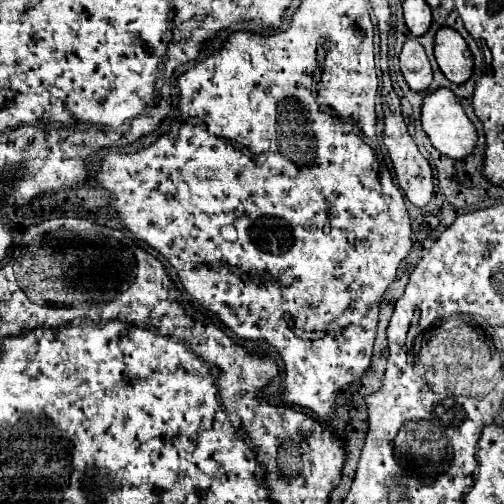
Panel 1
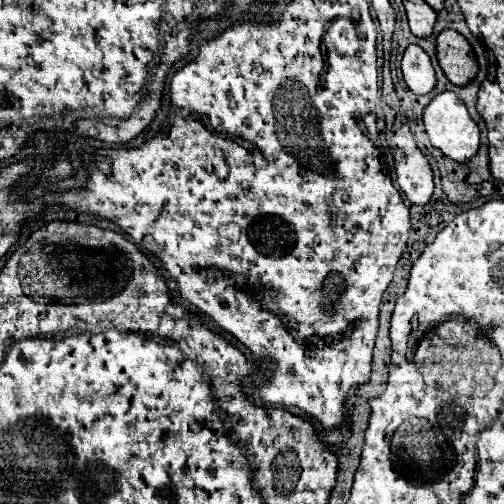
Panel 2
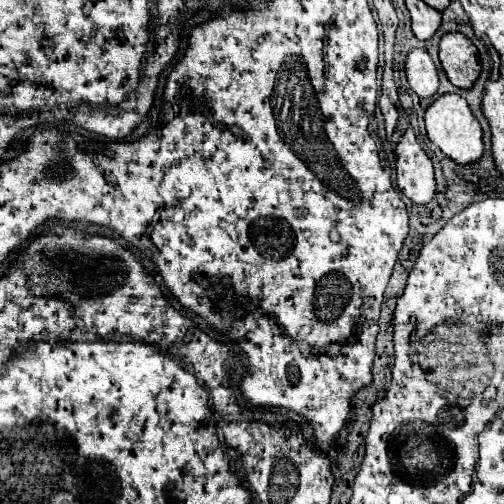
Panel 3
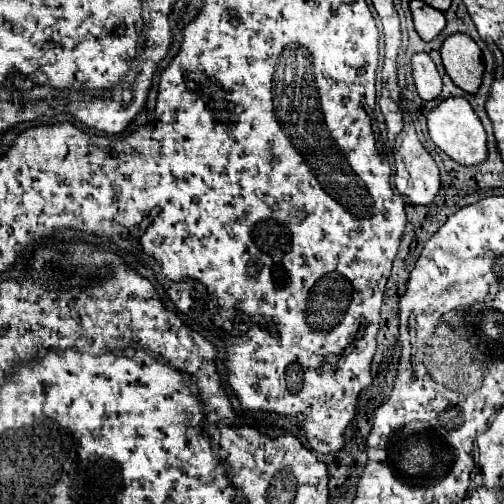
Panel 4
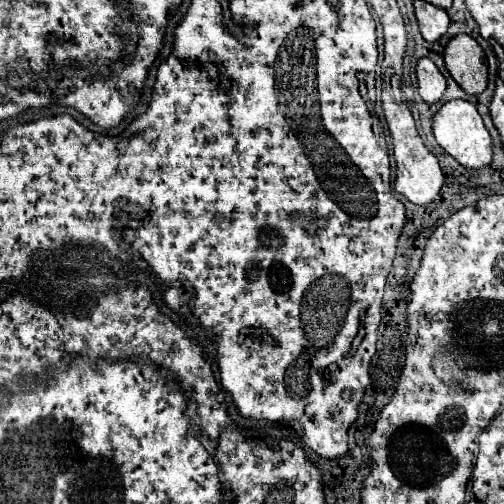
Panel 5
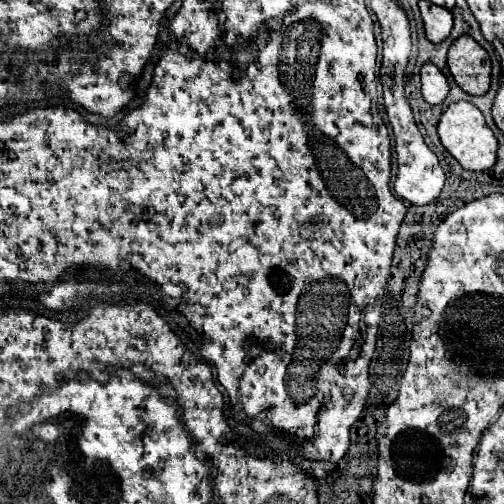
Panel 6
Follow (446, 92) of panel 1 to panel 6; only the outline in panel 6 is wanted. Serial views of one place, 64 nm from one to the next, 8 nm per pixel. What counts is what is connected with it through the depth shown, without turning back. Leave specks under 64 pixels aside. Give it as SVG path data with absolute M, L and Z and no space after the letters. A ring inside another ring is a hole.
M452 102L448 108L442 112L438 120L438 136L442 146L460 162L462 168L482 172L490 170L496 164L496 150L498 150L498 140L492 134L492 130L486 126L482 112L472 104L472 102Z

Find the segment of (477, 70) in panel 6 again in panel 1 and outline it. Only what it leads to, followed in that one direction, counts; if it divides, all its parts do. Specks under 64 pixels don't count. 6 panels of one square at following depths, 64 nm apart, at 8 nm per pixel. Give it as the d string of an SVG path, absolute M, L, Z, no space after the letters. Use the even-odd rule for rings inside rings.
M444 26L436 32L434 56L442 74L450 82L464 84L472 76L472 54L468 50L468 44L456 30Z

